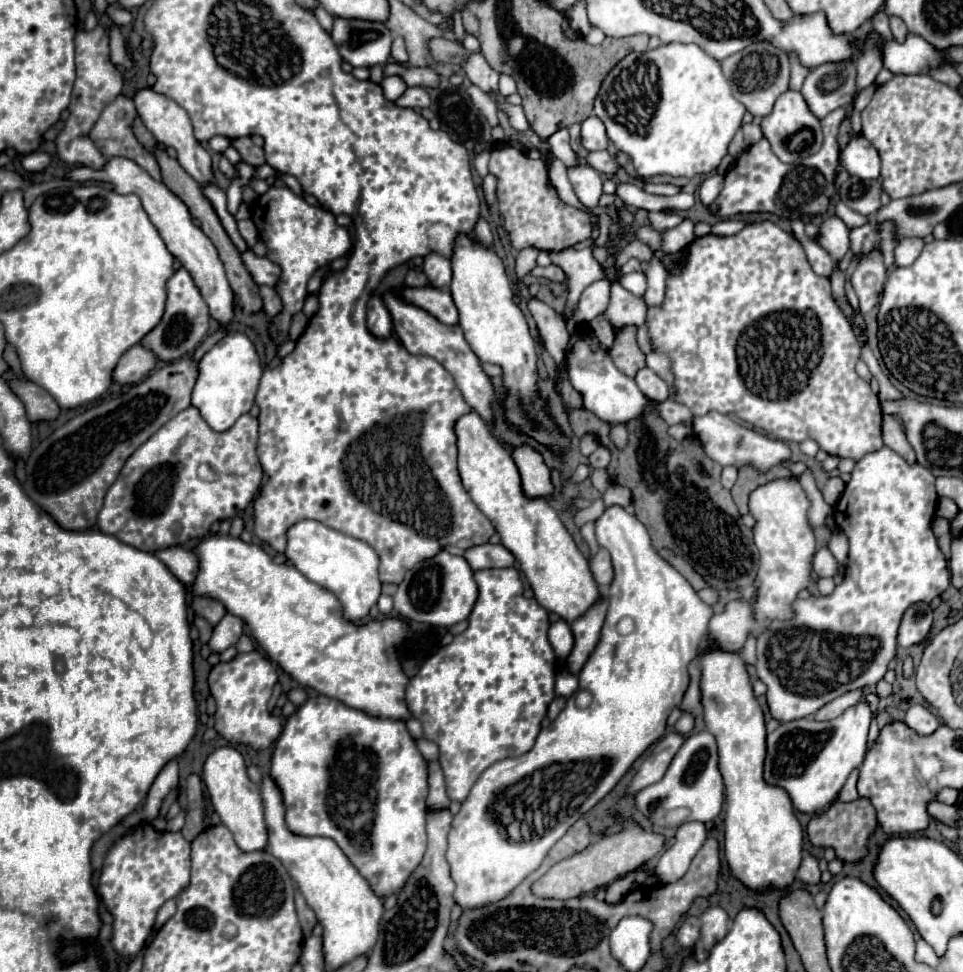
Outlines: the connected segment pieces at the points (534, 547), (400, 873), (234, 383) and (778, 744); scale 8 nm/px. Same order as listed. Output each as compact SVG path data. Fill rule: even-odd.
M475 410L459 418L455 424L455 436L459 450L457 468L465 490L479 510L495 524L503 546L521 564L537 602L571 624L601 598L599 586L595 586L595 578L591 578L589 560L577 550L571 534L561 524L553 506L543 498L529 500L521 492L519 470L511 454L497 442L497 438L493 438L485 420L479 418Z
M313 696L285 722L271 756L269 774L279 782L279 790L283 790L287 826L295 834L335 840L379 898L403 890L403 882L423 860L427 844L427 762L417 750L405 722L373 718L335 698Z
M227 334L199 362L199 376L193 386L191 404L201 412L201 418L215 430L229 430L239 416L253 408L257 386L263 374L261 360L253 342L245 334Z
M859 702L829 722L799 718L781 724L777 730L767 734L763 770L765 782L771 786L781 786L789 794L797 812L815 814L823 810L837 798L847 776L861 766L867 750L869 722L869 704Z

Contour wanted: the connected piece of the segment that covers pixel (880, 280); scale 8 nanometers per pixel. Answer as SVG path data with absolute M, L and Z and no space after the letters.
M871 254L861 260L851 278L863 314L869 312L879 302L879 294L883 292L887 270L879 270L879 266L883 266L883 258L879 254Z

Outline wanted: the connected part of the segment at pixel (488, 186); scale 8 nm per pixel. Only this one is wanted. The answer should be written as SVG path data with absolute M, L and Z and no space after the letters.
M487 174L483 178L483 196L485 196L487 206L495 204L495 176L491 176L491 174Z

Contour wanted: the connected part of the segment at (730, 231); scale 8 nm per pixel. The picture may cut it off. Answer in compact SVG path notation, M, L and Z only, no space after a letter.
M726 219L712 226L711 232L723 237L732 236L741 231L747 224L748 222L743 220Z

